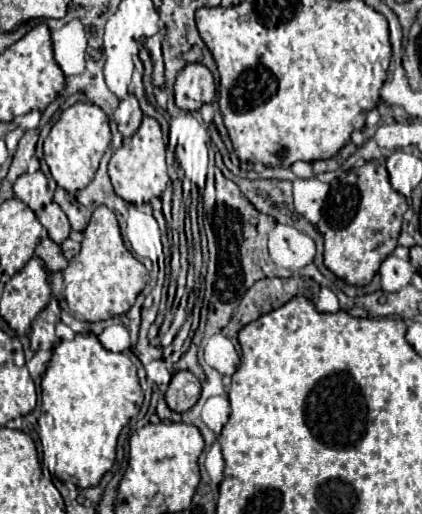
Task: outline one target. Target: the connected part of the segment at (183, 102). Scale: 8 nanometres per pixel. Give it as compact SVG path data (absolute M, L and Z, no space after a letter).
M188 64L176 78L174 84L176 94L176 106L188 112L200 110L202 104L208 104L216 96L216 84L212 72L200 64Z

